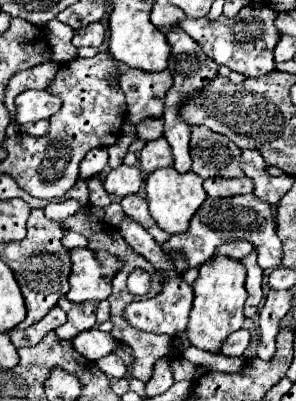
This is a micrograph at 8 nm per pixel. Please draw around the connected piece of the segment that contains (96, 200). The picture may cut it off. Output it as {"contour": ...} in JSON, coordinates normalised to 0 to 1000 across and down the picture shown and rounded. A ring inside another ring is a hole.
{"contour":[[[304,444],[304,449],[297,449],[297,474],[304,474],[304,509],[311,509],[318,519],[351,524],[351,519],[378,504],[378,499],[372,499],[372,484],[351,474],[338,444]]]}

